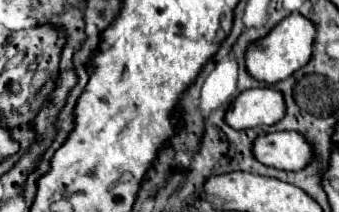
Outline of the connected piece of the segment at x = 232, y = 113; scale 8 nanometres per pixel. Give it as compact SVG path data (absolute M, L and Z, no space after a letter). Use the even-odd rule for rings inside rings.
M251 88L241 92L227 108L225 122L235 130L271 126L285 114L285 102L273 88Z

